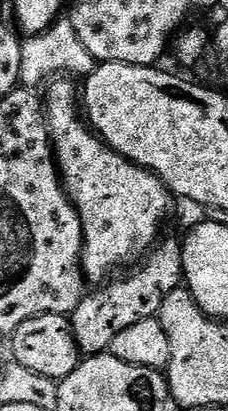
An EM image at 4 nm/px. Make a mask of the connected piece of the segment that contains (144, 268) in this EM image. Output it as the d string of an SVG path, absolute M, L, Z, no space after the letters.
M178 236L171 237L168 241L160 240L134 268L119 276L96 288L99 289L96 293L88 292L69 315L75 337L84 354L108 352L120 331L133 327L133 323L141 323L141 319L158 317L161 303L165 303L165 299L169 299L169 295L173 295L173 291L184 284L182 240Z

